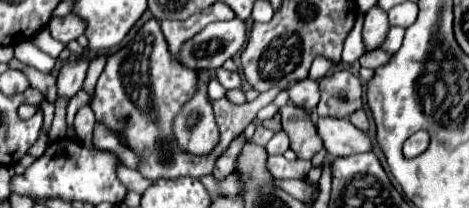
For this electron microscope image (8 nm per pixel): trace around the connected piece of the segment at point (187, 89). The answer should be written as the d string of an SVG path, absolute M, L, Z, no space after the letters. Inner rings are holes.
M150 19L138 29L136 37L130 43L126 43L120 51L110 55L96 83L94 99L90 107L96 113L96 119L100 123L108 125L118 135L124 133L126 141L132 143L134 151L138 151L138 155L142 157L140 173L144 177L152 181L176 179L176 177L200 179L204 175L212 175L216 159L246 129L246 125L254 121L256 113L274 101L280 89L274 87L262 93L256 101L250 101L246 105L234 105L228 99L212 101L222 139L220 139L220 145L210 155L204 155L204 157L182 155L182 151L178 151L178 145L174 143L174 137L172 137L172 119L180 111L182 103L190 99L190 95L194 95L194 91L196 91L196 71L186 69L174 61L174 57L166 47L164 35L160 31L160 21ZM136 141L138 141L138 147L134 145Z

